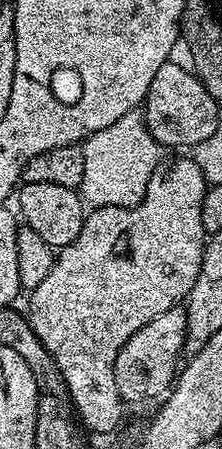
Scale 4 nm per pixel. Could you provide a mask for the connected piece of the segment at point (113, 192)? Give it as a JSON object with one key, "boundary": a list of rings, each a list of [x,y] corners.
{"boundary":[[[136,111],[122,115],[118,123],[110,123],[110,127],[102,127],[102,131],[87,137],[82,148],[84,170],[78,192],[89,206],[97,209],[140,204],[146,195],[146,183],[150,183],[150,175],[154,175],[162,160],[162,147],[150,135],[143,116]]]}

